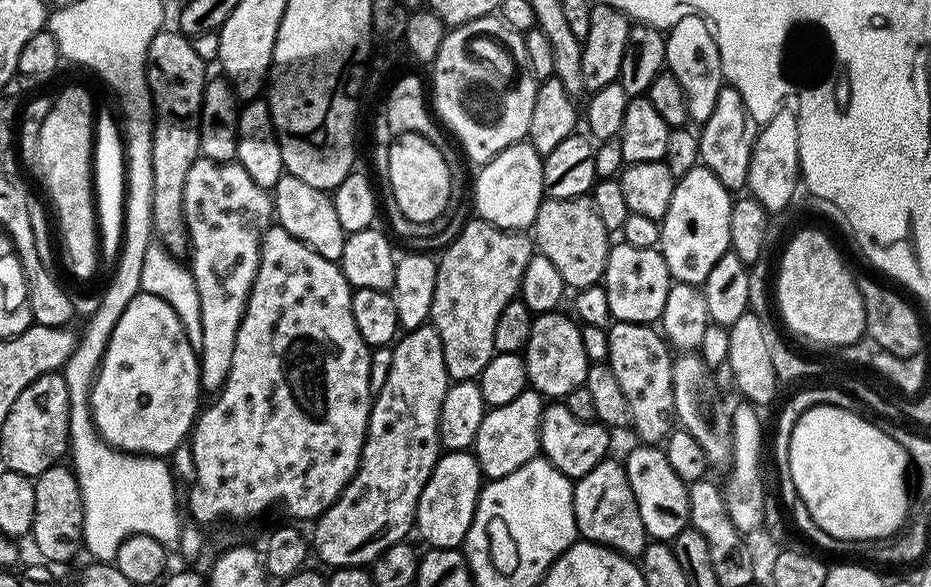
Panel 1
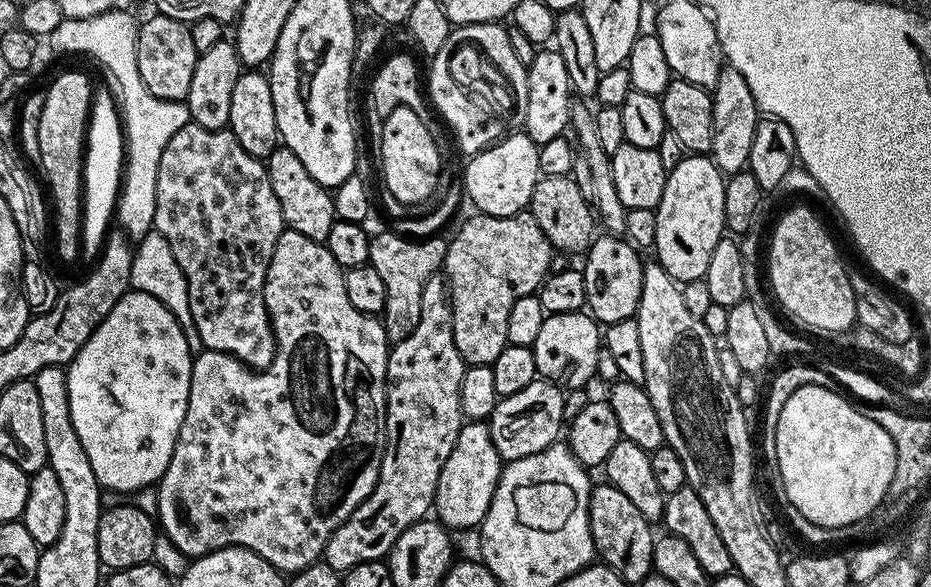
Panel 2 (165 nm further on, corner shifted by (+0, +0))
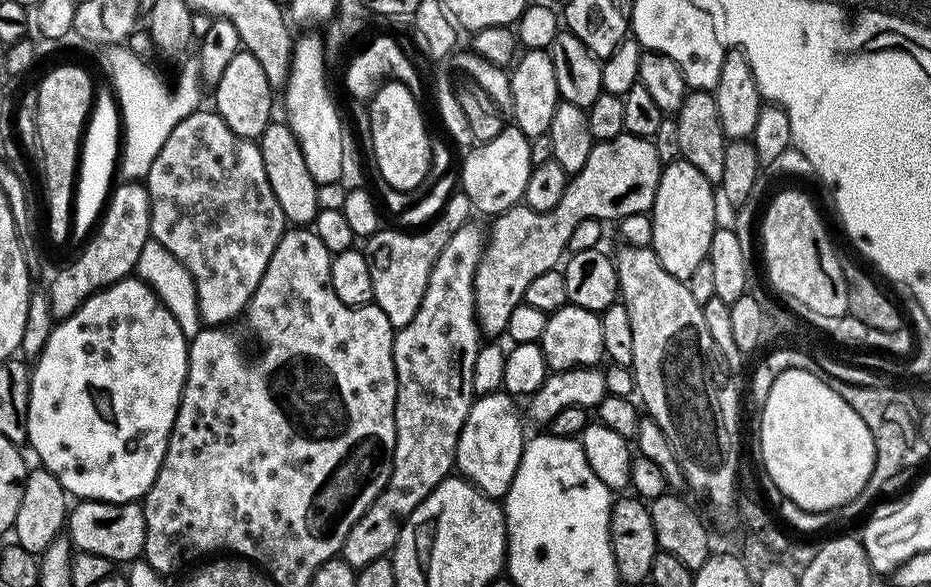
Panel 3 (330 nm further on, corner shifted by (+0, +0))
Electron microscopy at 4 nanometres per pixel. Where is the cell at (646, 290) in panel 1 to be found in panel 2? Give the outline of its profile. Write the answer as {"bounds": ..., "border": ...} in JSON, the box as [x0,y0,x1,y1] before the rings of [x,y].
{"bounds":[582,234,645,326],"border":[[[616,234],[603,235],[597,235],[588,245],[582,271],[586,282],[587,311],[593,320],[607,326],[635,317],[642,298],[645,261],[640,260],[641,253],[627,239]]]}

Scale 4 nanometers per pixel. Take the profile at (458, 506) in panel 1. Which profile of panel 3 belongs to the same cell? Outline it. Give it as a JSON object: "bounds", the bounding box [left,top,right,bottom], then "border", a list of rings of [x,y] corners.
{"bounds":[455,390,526,498],"border":[[[503,390],[476,396],[458,438],[455,471],[478,491],[493,498],[503,498],[510,490],[510,482],[514,482],[514,474],[526,443],[524,424],[520,421],[516,404],[517,401]]]}

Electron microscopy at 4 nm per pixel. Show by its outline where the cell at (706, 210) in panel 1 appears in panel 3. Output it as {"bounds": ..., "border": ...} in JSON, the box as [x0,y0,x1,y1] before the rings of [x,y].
{"bounds":[650,158,717,282],"border":[[[683,158],[672,160],[660,169],[658,194],[652,203],[652,243],[650,247],[658,254],[658,262],[674,274],[674,278],[685,282],[698,270],[703,260],[708,258],[710,238],[714,238],[716,221],[717,189],[690,162]]]}

